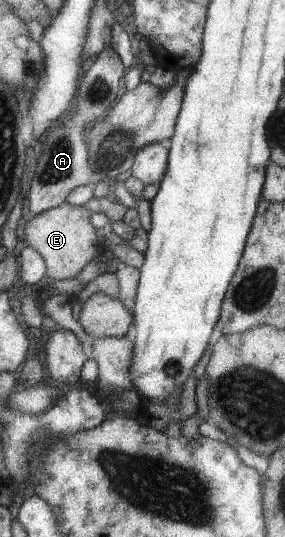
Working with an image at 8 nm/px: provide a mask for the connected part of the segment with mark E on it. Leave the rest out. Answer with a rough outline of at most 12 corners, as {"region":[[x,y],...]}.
{"region":[[63,201],[23,227],[49,279],[73,279],[95,253],[89,211]]}

